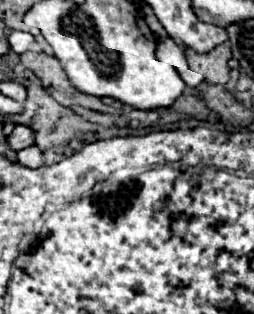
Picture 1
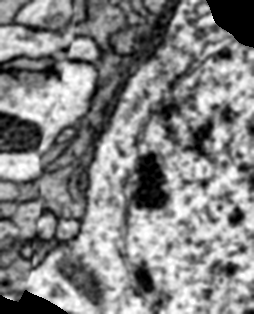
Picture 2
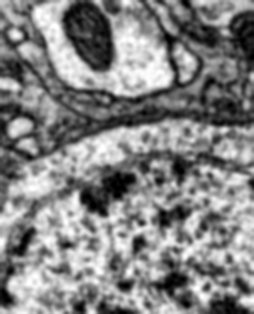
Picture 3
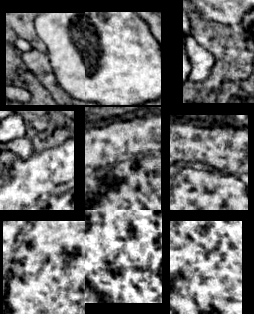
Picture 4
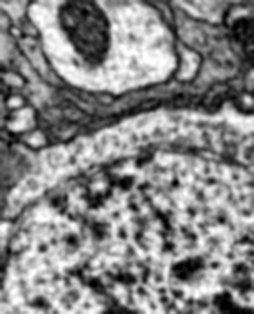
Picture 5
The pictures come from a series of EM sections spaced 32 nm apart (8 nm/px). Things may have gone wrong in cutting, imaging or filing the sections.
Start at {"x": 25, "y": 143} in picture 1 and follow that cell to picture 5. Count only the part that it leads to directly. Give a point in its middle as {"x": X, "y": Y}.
{"x": 22, "y": 120}

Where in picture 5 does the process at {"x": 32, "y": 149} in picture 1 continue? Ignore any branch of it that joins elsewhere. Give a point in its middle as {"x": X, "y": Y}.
{"x": 36, "y": 139}

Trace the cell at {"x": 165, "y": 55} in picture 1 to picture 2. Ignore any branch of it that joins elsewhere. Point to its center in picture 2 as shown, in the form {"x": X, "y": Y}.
{"x": 78, "y": 47}

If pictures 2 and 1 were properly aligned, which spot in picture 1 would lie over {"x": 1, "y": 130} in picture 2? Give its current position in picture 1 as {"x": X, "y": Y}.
{"x": 82, "y": 29}

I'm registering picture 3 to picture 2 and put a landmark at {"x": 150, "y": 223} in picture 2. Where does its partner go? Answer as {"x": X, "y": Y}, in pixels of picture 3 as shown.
{"x": 75, "y": 217}

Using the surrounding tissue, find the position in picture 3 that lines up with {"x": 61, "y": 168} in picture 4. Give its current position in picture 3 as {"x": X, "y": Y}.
{"x": 72, "y": 163}

